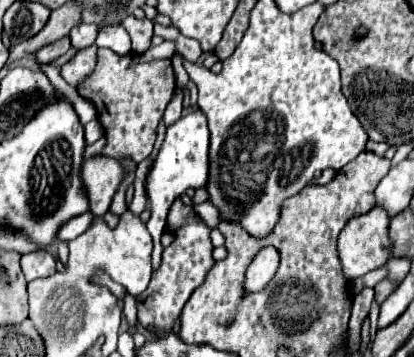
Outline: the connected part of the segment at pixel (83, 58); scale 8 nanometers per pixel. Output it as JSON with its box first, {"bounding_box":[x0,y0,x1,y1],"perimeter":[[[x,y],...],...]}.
{"bounding_box":[60,46,98,86],"perimeter":[[[88,46],[86,50],[78,50],[78,54],[60,68],[62,78],[64,78],[68,84],[76,86],[76,84],[82,82],[88,74],[92,74],[92,70],[94,70],[94,66],[96,66],[96,50],[98,50],[96,46]]]}

